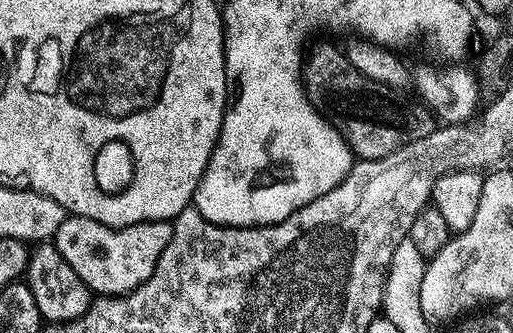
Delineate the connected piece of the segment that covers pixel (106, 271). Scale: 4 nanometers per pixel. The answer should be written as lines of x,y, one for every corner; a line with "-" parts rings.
67,216
61,228
57,228
53,244
92,295
126,296
149,280
174,231
175,227
170,221
138,222
116,228
97,224
97,220

